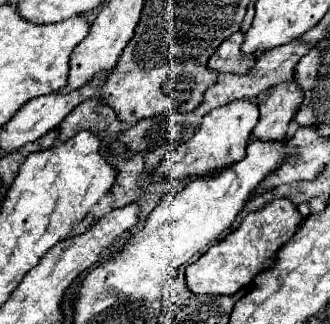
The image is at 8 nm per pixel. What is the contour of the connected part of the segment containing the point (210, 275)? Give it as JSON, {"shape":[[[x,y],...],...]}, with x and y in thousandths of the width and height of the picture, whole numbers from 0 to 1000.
{"shape":[[[836,611],[800,642],[758,654],[709,716],[636,759],[630,778],[564,827],[564,889],[594,907],[715,907],[752,883],[782,840],[830,821],[836,778],[897,722],[909,685],[915,667],[873,611]]]}

